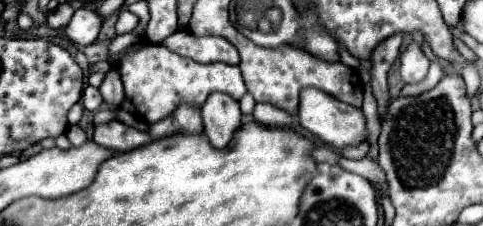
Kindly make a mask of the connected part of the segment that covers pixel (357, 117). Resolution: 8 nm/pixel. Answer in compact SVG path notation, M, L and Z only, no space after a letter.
M305 87L299 93L299 109L297 109L297 121L303 129L317 135L323 143L341 149L345 145L357 145L365 139L365 117L363 111L357 107L351 107L319 89Z

